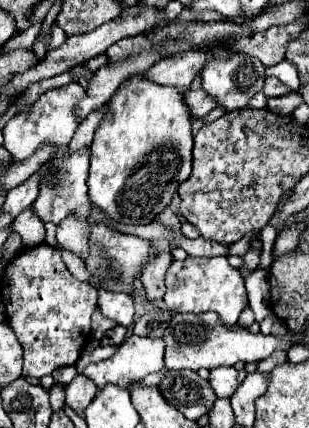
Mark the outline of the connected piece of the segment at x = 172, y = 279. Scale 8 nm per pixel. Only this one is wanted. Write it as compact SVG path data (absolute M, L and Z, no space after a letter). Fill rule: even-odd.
M193 258L179 262L173 260L167 274L165 274L167 292L163 302L169 312L207 312L213 310L221 316L225 324L235 324L243 308L249 304L247 290L245 290L245 276L241 270L233 268L227 258Z

